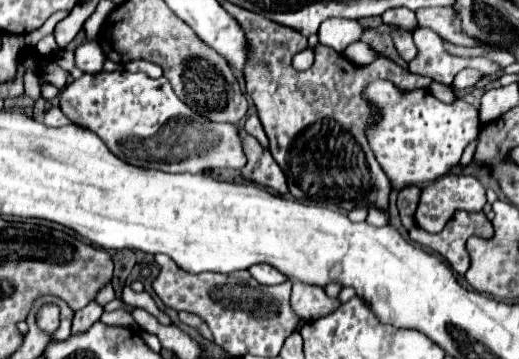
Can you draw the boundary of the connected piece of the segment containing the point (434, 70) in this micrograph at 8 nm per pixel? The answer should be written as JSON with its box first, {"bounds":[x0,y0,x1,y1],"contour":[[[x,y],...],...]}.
{"bounds":[409,28,501,86],"contour":[[[417,28],[413,40],[417,46],[417,56],[409,62],[409,70],[413,70],[413,74],[419,76],[429,76],[435,82],[449,86],[455,74],[463,68],[477,68],[489,76],[495,76],[501,70],[501,66],[487,56],[463,58],[449,54],[441,38],[437,38],[437,34],[429,28]]]}

